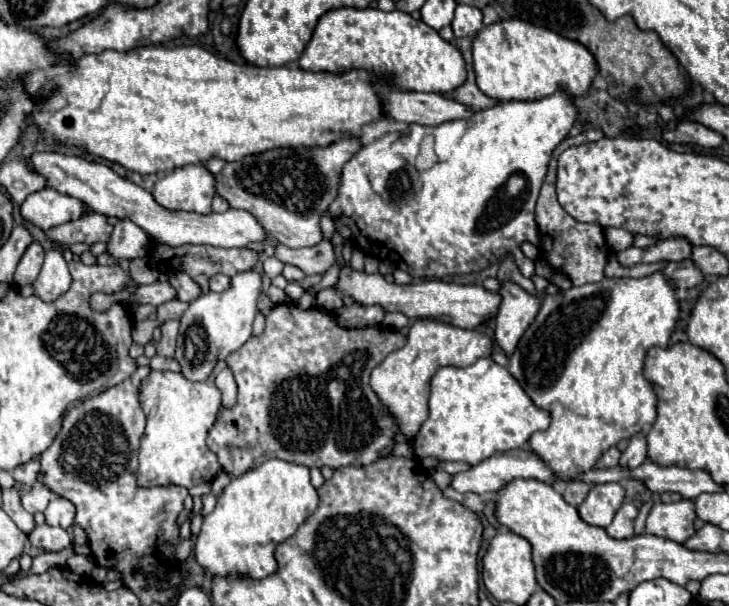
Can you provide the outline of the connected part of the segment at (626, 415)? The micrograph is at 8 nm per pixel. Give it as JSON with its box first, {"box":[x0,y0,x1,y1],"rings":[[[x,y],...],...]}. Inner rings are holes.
{"box":[508,272,680,480],"rings":[[[654,272],[654,274],[644,276],[644,278],[604,278],[604,280],[594,282],[594,284],[572,286],[570,290],[564,290],[564,294],[548,294],[548,296],[544,296],[542,308],[540,308],[536,320],[528,326],[528,330],[524,332],[524,336],[520,338],[516,350],[510,356],[508,370],[520,382],[520,386],[526,390],[526,394],[532,398],[532,402],[536,406],[548,410],[550,416],[552,416],[550,426],[546,430],[536,432],[530,438],[530,448],[556,472],[556,476],[560,476],[562,480],[572,480],[576,474],[588,472],[596,464],[596,460],[610,446],[616,446],[620,440],[632,438],[634,434],[642,432],[642,428],[646,424],[654,424],[654,420],[656,420],[656,394],[652,390],[652,384],[644,378],[644,358],[646,358],[646,352],[652,346],[668,348],[670,334],[674,332],[678,320],[680,320],[680,302],[676,298],[676,288],[670,284],[670,280],[662,272]]]}

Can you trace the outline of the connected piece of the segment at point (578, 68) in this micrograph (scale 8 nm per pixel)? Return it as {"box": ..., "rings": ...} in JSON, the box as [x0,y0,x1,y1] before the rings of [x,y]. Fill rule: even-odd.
{"box":[472,18,598,102],"rings":[[[516,18],[484,26],[472,38],[472,60],[478,88],[500,102],[540,100],[552,96],[556,90],[564,90],[570,96],[582,96],[590,90],[598,72],[594,56],[580,42]]]}

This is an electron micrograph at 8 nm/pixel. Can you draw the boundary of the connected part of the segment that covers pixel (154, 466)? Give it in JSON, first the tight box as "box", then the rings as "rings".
{"box":[138,370,222,488],"rings":[[[152,370],[150,376],[142,380],[140,404],[146,414],[146,432],[138,454],[138,484],[144,488],[166,484],[192,488],[202,482],[212,482],[220,472],[220,464],[216,454],[206,446],[206,434],[222,408],[220,390],[214,386],[214,382],[192,382],[176,372]]]}

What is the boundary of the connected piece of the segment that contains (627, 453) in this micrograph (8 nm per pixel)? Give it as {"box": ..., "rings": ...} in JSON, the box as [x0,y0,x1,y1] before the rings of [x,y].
{"box":[620,434,646,468],"rings":[[[644,434],[634,436],[628,444],[628,448],[622,452],[620,458],[620,466],[628,466],[628,468],[636,468],[646,460],[646,438]]]}

